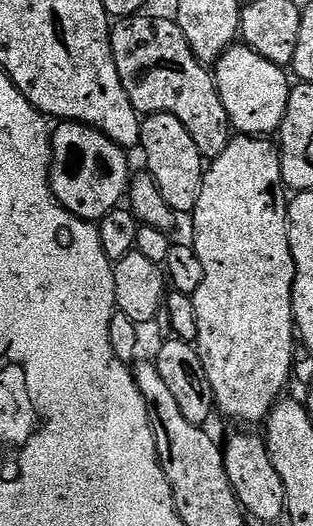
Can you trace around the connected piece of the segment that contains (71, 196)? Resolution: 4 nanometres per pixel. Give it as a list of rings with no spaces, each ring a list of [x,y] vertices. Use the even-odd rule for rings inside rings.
[[[59,121],[50,140],[50,187],[56,200],[73,217],[97,223],[108,212],[119,209],[127,197],[132,169],[126,158],[127,151],[108,140],[104,132],[79,122]]]

